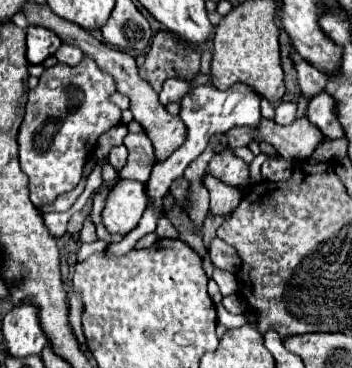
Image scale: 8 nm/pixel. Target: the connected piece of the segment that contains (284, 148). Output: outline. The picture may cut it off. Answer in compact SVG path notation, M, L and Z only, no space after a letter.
M261 119L257 127L233 127L226 133L231 148L247 147L251 141L269 143L287 161L307 159L323 135L307 119L297 119L291 125L277 127L271 119Z

